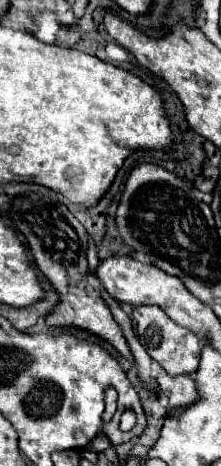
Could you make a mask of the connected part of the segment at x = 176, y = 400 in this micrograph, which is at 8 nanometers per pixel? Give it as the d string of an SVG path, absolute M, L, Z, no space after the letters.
M160 368L156 380L158 380L158 386L160 386L162 394L170 402L168 410L192 404L198 398L196 384L194 384L192 376L170 376L164 368Z

